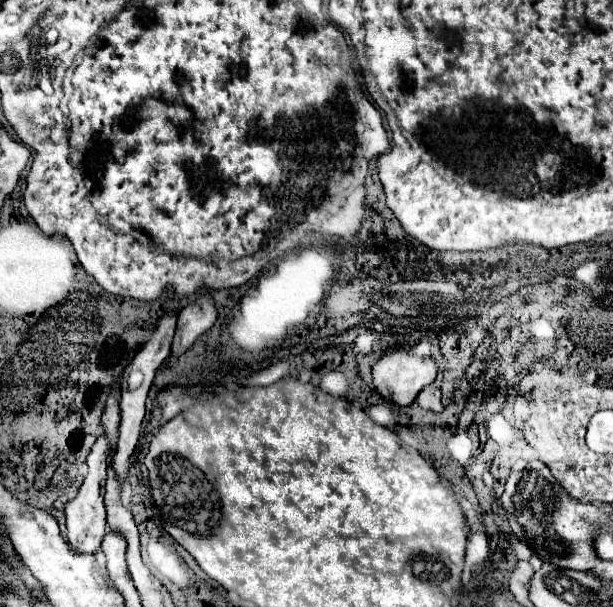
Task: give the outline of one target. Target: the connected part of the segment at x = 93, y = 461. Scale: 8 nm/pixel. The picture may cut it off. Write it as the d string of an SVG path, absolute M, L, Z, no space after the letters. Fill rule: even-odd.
M100 435L96 439L96 443L92 445L92 451L86 459L88 463L88 475L76 495L74 501L70 501L66 505L66 527L68 527L68 543L74 551L82 551L82 553L94 553L96 549L100 549L100 541L102 535L106 533L106 507L104 507L104 485L106 485L106 457L110 455L110 443L106 439L106 435Z

